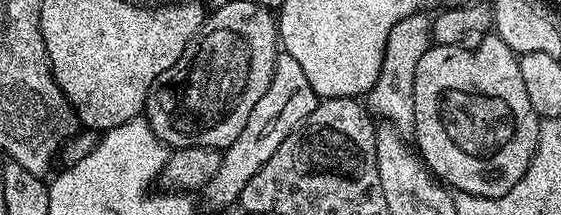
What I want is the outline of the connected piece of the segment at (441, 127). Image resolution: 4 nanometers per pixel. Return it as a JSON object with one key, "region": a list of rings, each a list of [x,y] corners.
{"region":[[[489,36],[471,48],[433,44],[418,60],[414,146],[424,165],[453,191],[479,198],[510,192],[532,163],[541,121],[526,96],[519,57],[501,38]]]}

